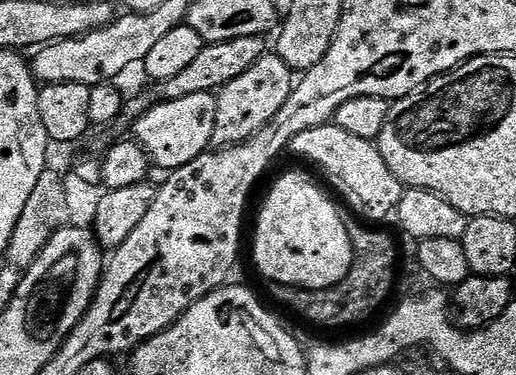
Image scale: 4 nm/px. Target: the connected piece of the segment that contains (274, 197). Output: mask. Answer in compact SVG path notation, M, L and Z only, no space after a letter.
M292 171L289 175L284 175L272 188L268 191L268 196L264 199L264 204L260 207L260 216L256 219L256 240L252 243L252 255L256 258L256 267L272 282L272 285L281 287L294 287L302 291L321 291L327 287L338 285L346 277L346 273L350 273L352 268L352 242L350 241L350 233L348 232L348 224L345 216L340 216L340 211L334 204L328 200L328 195L315 183L312 179L307 179L300 171Z

